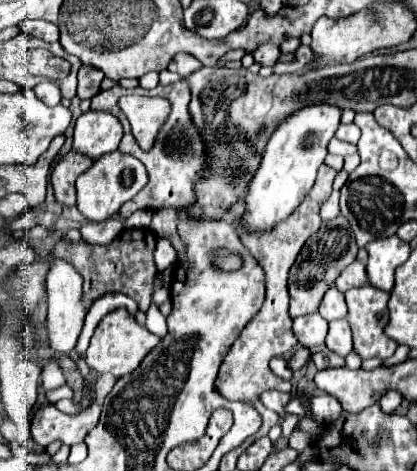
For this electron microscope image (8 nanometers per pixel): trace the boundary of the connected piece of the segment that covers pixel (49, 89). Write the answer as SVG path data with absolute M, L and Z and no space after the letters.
M46 80L46 82L38 84L38 86L34 86L34 92L46 106L56 106L60 102L60 98L62 98L58 84L52 82L52 80Z

